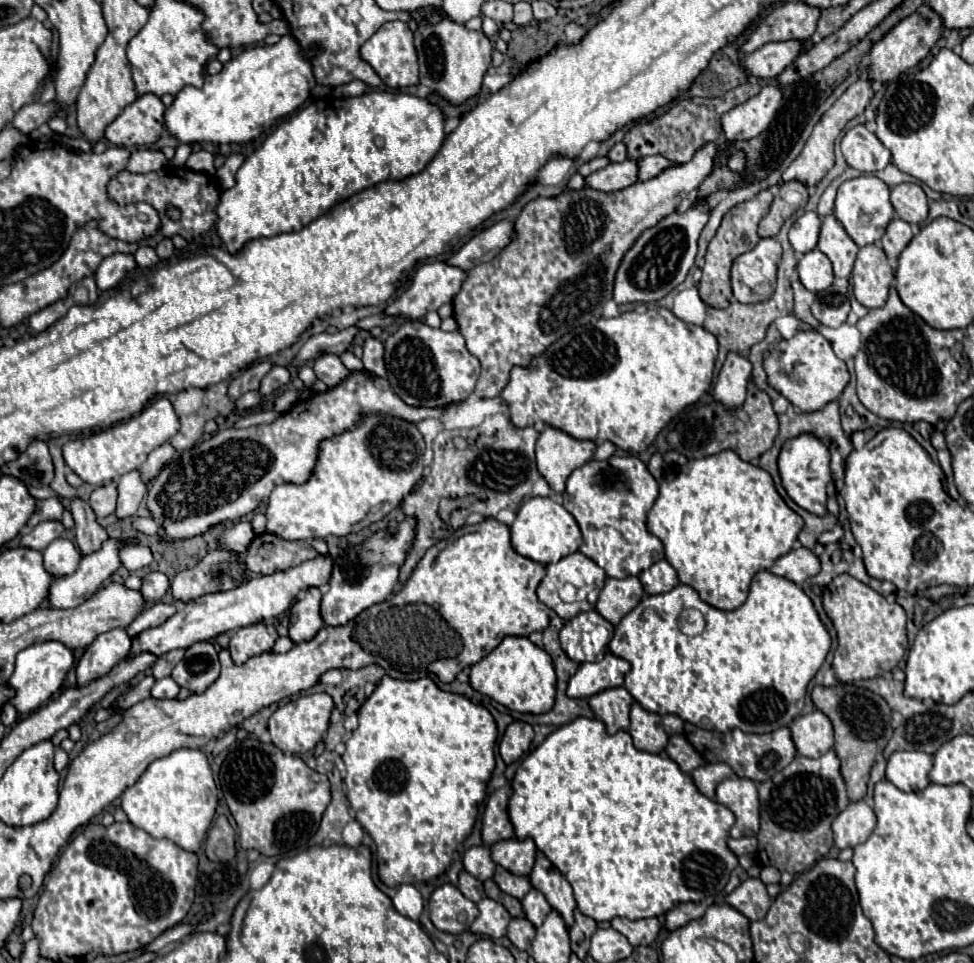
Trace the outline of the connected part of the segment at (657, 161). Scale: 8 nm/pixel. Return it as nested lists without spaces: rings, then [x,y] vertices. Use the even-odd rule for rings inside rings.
[[[651,155],[651,157],[641,157],[639,159],[639,181],[647,181],[657,177],[661,171],[673,167],[675,161],[669,161],[661,155]]]

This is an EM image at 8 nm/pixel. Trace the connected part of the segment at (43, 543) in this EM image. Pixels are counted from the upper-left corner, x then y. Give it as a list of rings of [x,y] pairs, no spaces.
[[[45,521],[37,527],[31,529],[31,533],[23,535],[21,537],[21,547],[27,547],[27,549],[37,549],[37,551],[43,551],[53,539],[61,537],[61,533],[65,531],[63,523],[53,523],[53,521]]]

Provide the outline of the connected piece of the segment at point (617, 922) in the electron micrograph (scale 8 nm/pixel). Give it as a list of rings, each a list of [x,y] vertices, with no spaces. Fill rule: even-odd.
[[[615,917],[611,921],[611,927],[617,929],[619,933],[623,933],[633,947],[651,945],[657,939],[657,933],[661,931],[661,923],[655,917],[637,919],[637,921],[631,921],[625,917]]]

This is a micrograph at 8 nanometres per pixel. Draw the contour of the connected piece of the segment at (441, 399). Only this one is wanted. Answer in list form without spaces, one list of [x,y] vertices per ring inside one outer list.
[[[407,319],[387,341],[385,341],[385,367],[391,389],[411,407],[445,407],[451,403],[465,401],[477,383],[479,377],[479,361],[465,347],[465,339],[459,331],[447,333],[441,329],[433,329],[419,319]]]

